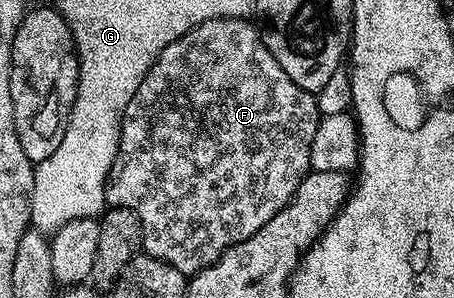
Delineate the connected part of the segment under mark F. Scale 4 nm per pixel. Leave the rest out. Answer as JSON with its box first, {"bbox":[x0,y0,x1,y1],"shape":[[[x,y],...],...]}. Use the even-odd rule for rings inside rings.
{"bbox":[107,18,320,276],"shape":[[[247,18],[205,20],[161,51],[145,80],[141,80],[141,88],[133,92],[133,100],[129,100],[119,125],[119,151],[107,173],[107,206],[124,206],[137,212],[143,229],[142,253],[177,268],[177,272],[185,276],[201,272],[216,262],[226,250],[233,248],[233,244],[241,244],[241,240],[249,240],[257,228],[265,228],[265,224],[269,224],[269,220],[273,220],[281,208],[291,203],[291,197],[297,192],[301,180],[311,170],[309,148],[313,148],[313,132],[317,132],[320,117],[316,95],[312,91],[302,90],[293,84],[293,80],[289,80],[289,76],[285,76],[281,64],[277,64],[263,43],[263,35],[254,21]]]}

